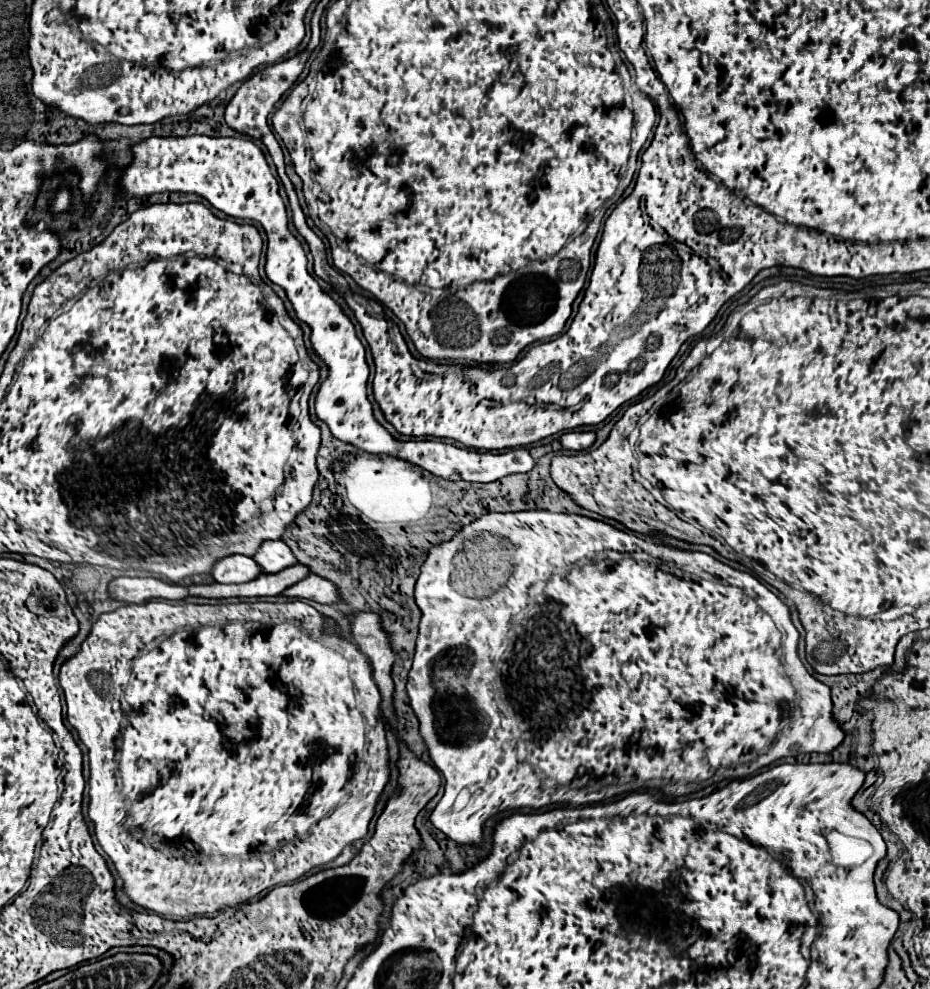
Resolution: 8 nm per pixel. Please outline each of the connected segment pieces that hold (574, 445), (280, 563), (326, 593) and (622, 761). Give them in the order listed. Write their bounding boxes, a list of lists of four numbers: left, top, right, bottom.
[[560,431,596,451],[254,539,296,573],[282,575,340,605],[406,511,844,843]]

